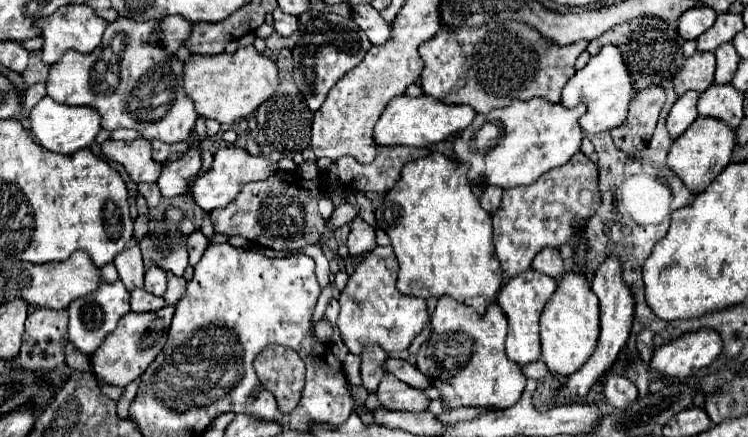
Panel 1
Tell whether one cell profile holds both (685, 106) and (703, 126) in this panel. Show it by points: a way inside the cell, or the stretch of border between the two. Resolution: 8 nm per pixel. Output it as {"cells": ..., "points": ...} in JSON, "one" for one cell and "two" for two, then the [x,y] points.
{"cells":"two","points":[[675,140],[680,135],[683,135],[688,130],[688,127],[690,127],[690,125],[692,125],[692,123],[699,116]]}

